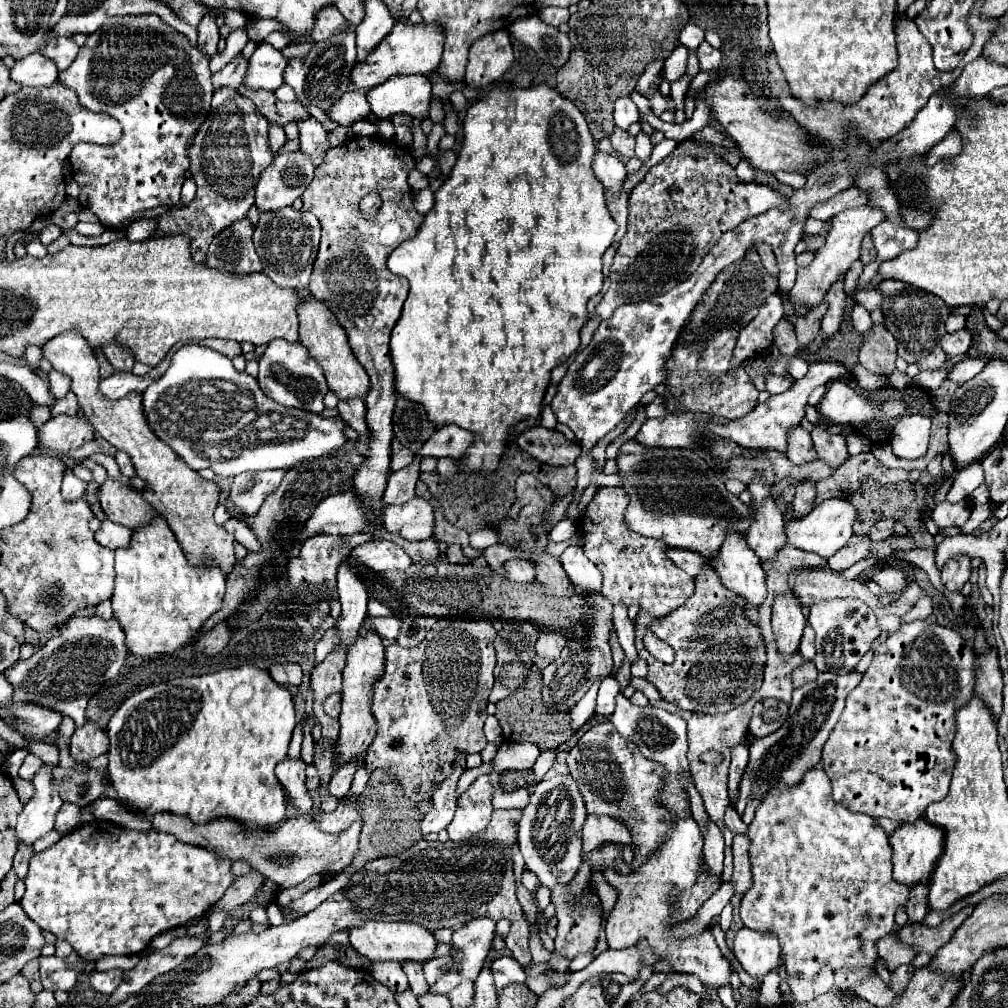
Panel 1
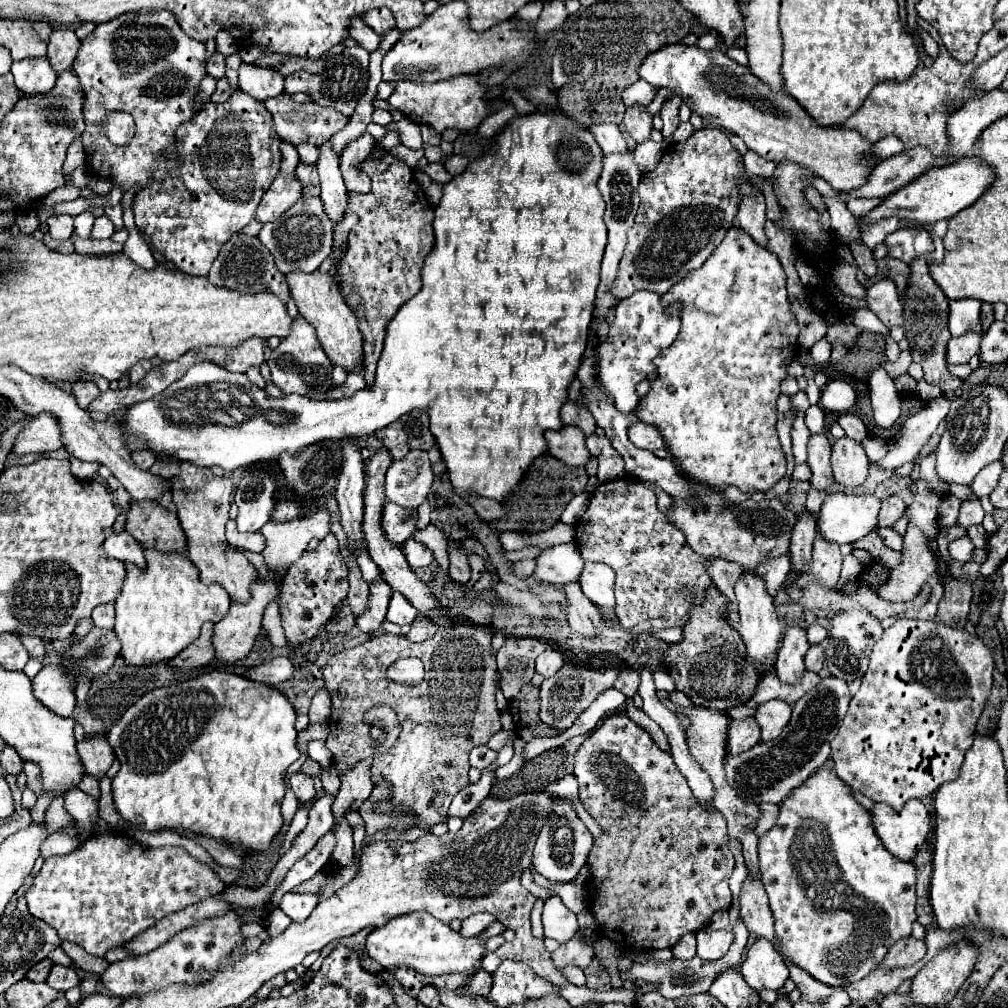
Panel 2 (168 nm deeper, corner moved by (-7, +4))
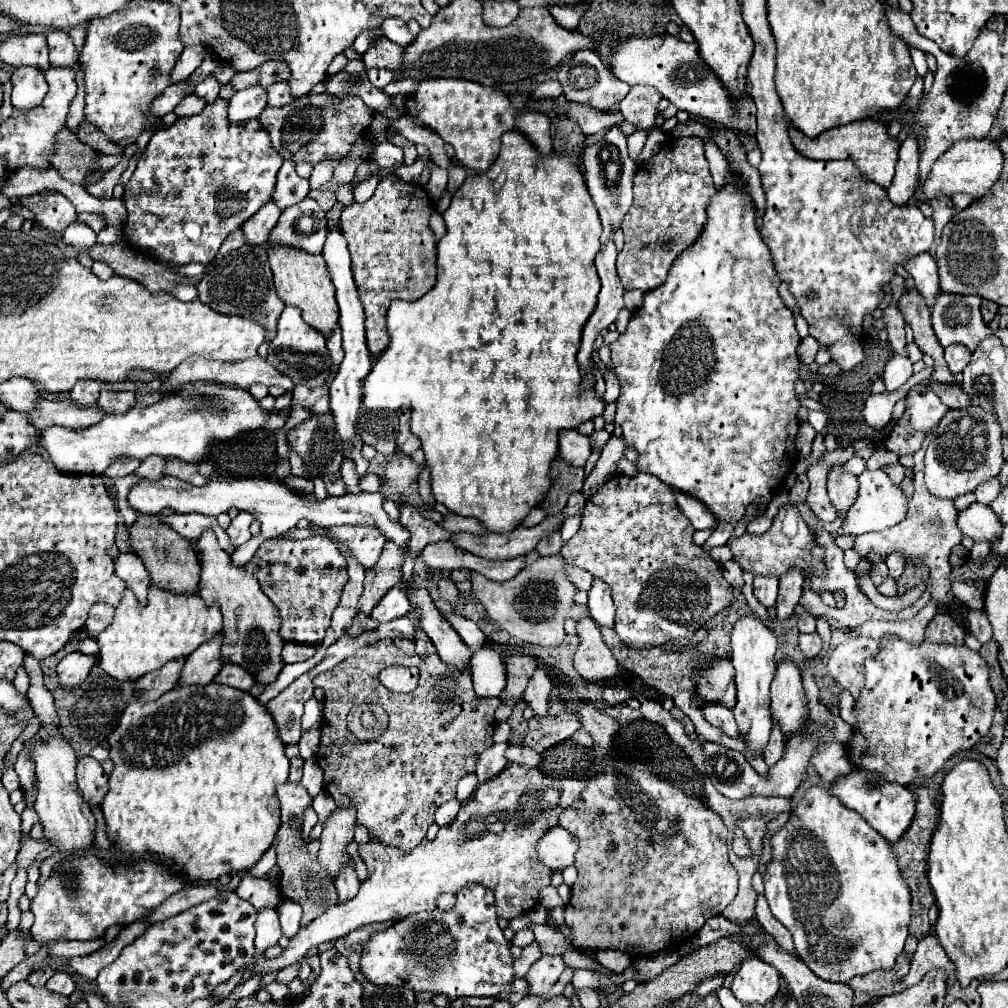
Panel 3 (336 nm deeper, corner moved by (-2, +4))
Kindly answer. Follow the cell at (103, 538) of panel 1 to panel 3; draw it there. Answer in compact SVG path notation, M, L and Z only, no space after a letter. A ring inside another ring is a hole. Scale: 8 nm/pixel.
M120 553L118 559L114 561L116 565L116 573L122 581L126 581L126 587L134 591L136 599L140 601L140 605L148 603L148 589L150 589L150 575L144 567L144 563L140 561L140 557L136 553Z

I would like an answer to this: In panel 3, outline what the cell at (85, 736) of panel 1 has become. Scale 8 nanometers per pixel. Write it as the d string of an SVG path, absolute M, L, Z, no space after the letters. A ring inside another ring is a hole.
M94 757L80 759L76 765L76 783L90 807L100 807L104 795L108 793L108 775Z

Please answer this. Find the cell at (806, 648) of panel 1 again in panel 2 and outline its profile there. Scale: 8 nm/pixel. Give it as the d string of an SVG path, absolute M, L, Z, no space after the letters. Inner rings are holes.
M813 623L813 625L807 627L807 639L809 639L811 645L819 645L827 639L827 629L819 623Z

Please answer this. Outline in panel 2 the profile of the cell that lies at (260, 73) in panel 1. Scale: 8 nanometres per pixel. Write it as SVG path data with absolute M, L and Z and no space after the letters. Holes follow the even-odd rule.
M243 63L239 67L239 89L259 101L281 95L283 79L285 77L279 71L275 71L275 67L263 67L253 63Z

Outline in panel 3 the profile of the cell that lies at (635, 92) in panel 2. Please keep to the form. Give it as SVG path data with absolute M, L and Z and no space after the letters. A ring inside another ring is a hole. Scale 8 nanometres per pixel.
M585 49L580 50L572 55L564 65L560 65L558 69L558 81L562 83L564 87L564 95L570 99L570 101L578 101L578 103L590 103L592 107L598 107L602 111L608 111L610 107L618 105L626 93L630 91L630 87L616 79L608 69L606 65L600 61L600 57L593 50Z

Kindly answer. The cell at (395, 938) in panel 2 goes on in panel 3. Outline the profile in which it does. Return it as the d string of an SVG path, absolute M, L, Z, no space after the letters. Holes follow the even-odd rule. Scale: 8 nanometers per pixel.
M468 885L456 893L454 907L450 911L434 909L414 913L406 919L400 919L396 925L380 931L378 935L366 941L362 957L360 957L360 971L366 979L374 985L396 985L406 987L414 993L426 991L434 995L446 995L450 1003L464 999L464 997L492 997L498 999L500 995L512 993L514 969L512 969L512 953L510 941L504 937L502 929L498 929L498 917L494 911L494 895L484 885Z

